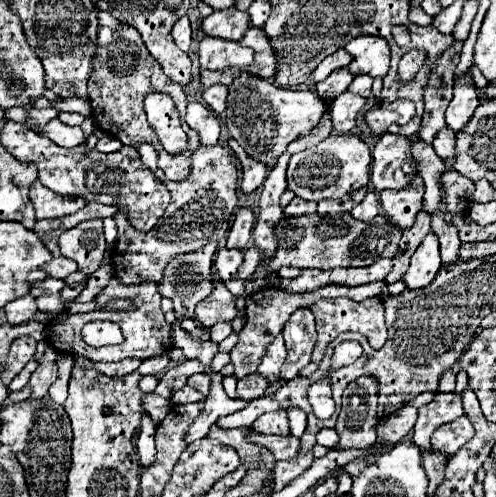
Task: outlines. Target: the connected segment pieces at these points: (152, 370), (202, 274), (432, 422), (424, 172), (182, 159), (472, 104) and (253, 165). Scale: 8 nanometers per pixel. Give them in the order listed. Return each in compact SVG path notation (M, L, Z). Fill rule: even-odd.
M161 354L161 356L153 356L141 362L139 366L139 374L159 374L169 366L169 356Z
M209 242L203 248L189 252L185 256L177 256L173 258L167 268L165 268L165 280L159 284L159 294L167 296L173 300L173 310L177 314L177 318L187 318L195 314L195 306L209 296L209 292L213 290L213 278L211 278L211 262L213 262L213 254L217 250L217 242Z
M437 392L435 398L419 408L419 418L413 428L413 442L419 448L431 448L431 434L445 422L453 422L463 416L463 404L459 394L441 394Z
M419 140L413 144L413 158L417 160L417 174L425 182L425 206L429 208L429 212L433 212L437 210L437 200L441 198L437 188L437 172L445 172L445 164L437 160L437 154L431 146L421 144Z
M99 12L97 18L99 18L99 40L97 40L99 50L95 56L93 76L89 78L89 102L93 108L95 126L119 138L123 144L129 144L129 146L141 144L141 142L151 144L159 152L159 166L165 172L167 180L173 180L173 182L185 180L191 174L189 160L193 152L197 150L197 146L201 146L201 142L199 142L197 132L191 129L184 120L187 98L183 94L181 84L171 82L171 78L163 74L159 62L149 54L149 50L145 48L141 40L141 34L133 26L121 24L109 12ZM149 88L161 88L163 92L169 92L169 96L175 100L181 126L188 136L187 150L181 156L169 156L161 148L161 142L157 140L157 136L153 134L153 128L147 122L147 116L143 110L143 98L145 98L145 92L149 92Z
M467 70L465 74L457 76L455 78L455 88L453 88L453 98L447 106L447 112L445 112L445 120L447 120L447 126L451 130L461 130L469 116L473 116L475 108L479 106L479 96L477 96L477 86L473 82L473 76L471 76L471 70Z
M229 140L229 148L237 154L237 158L241 160L241 166L243 166L243 182L241 182L241 188L243 188L243 192L253 192L253 190L257 190L261 184L263 184L263 180L265 180L265 176L267 176L267 164L263 164L263 162L257 162L257 160L253 160L251 156L247 156L245 154L245 150L237 144L237 140Z

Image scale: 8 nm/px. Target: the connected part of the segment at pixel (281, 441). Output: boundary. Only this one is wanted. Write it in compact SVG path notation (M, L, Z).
M253 436L253 440L257 440L257 444L265 444L265 448L269 448L277 460L291 460L297 458L301 452L301 442L295 436Z

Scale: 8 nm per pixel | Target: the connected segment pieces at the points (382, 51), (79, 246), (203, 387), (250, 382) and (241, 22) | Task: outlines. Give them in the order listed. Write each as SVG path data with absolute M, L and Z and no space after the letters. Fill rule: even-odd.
M357 36L347 42L345 50L353 56L347 66L351 74L369 74L369 76L385 76L389 72L389 46L379 36Z
M89 220L81 222L79 226L67 230L59 238L61 254L75 260L79 270L91 274L99 268L105 252L105 236L103 236L103 222Z
M199 372L199 374L193 374L193 376L189 376L187 384L189 384L191 388L195 388L195 390L199 390L199 392L207 394L207 390L209 390L209 384L211 384L211 380L209 380L209 376L207 376L207 374Z
M257 374L257 376L247 376L245 380L239 380L239 382L237 382L237 398L249 402L249 400L253 400L253 398L263 396L265 388L267 388L267 380L265 380L261 374Z
M235 6L225 10L215 10L201 22L201 30L205 34L225 40L241 40L249 30L249 26L251 26L249 14L237 10Z

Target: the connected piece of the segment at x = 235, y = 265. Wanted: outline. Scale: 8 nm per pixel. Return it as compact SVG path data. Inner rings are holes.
M221 248L217 252L215 268L217 268L217 274L221 276L223 282L235 278L237 270L243 264L243 258L245 258L245 252L243 250L237 250L237 248Z

